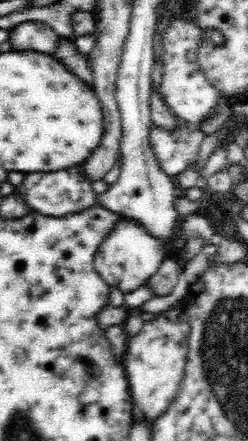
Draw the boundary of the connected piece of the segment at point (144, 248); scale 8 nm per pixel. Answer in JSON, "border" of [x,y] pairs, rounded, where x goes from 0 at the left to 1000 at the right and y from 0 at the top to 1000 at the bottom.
{"border":[[[488,490],[468,497],[444,526],[379,574],[375,603],[391,619],[456,653],[472,651],[508,664],[581,646],[633,610],[681,585],[681,560],[641,540],[609,535],[560,499]]]}

